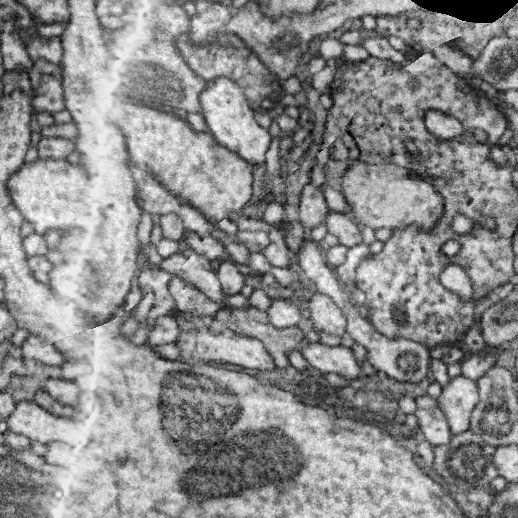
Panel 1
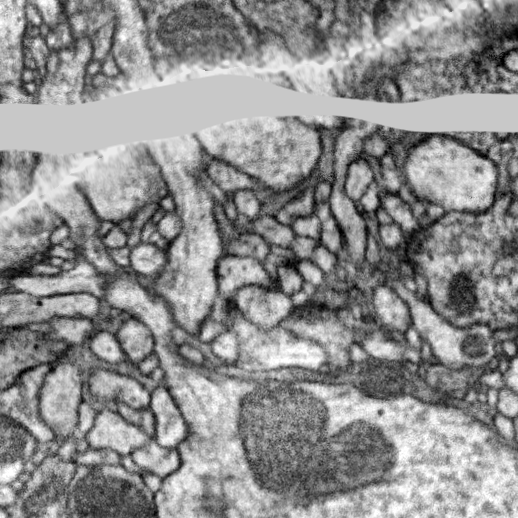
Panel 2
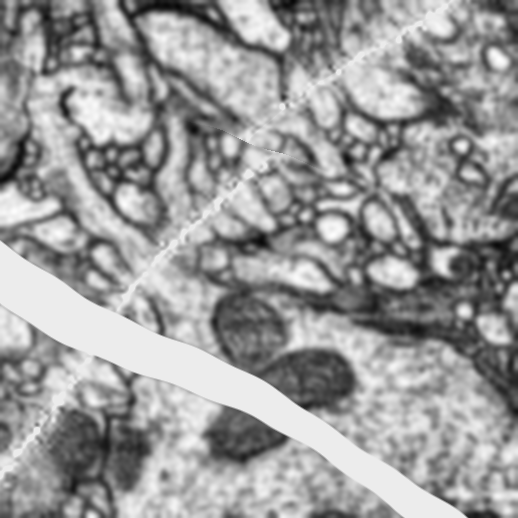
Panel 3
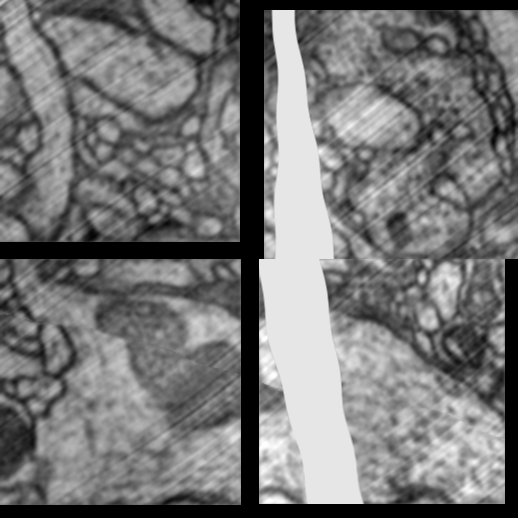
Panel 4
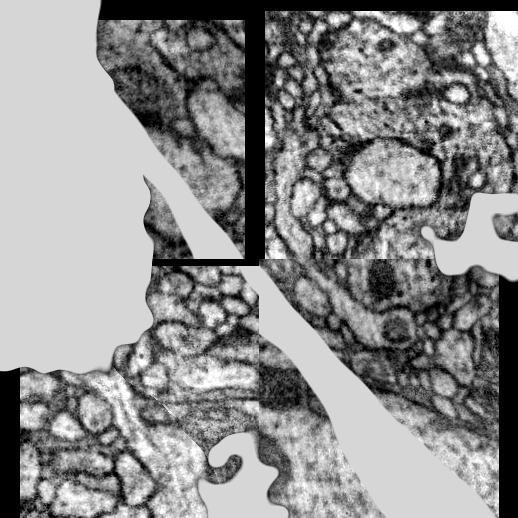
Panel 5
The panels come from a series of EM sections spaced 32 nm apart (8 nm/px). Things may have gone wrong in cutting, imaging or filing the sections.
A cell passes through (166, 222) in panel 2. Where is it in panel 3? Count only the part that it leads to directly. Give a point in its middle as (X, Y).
(155, 147)

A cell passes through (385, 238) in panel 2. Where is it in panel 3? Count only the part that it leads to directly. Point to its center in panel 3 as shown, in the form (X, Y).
(359, 151)

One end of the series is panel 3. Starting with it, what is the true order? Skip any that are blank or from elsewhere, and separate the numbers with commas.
3, 1, 4, 5, 2

